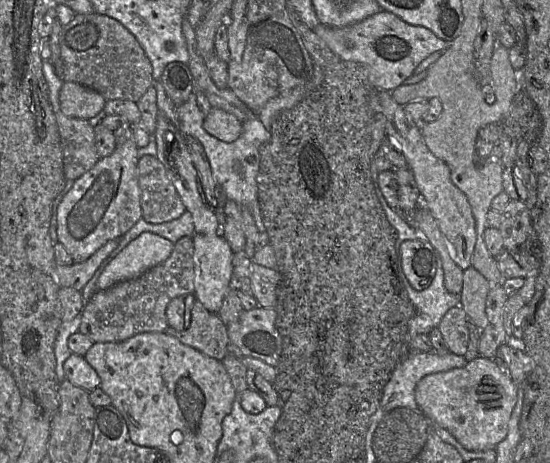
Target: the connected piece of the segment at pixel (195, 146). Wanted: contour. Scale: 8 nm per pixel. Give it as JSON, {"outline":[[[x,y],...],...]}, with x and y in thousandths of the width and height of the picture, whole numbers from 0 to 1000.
{"outline":[[[336,294],[338,313],[349,343],[349,354],[358,371],[358,400],[369,402],[369,421],[389,454],[395,443],[391,406],[395,395],[387,391],[382,352],[367,311],[349,294]]]}

